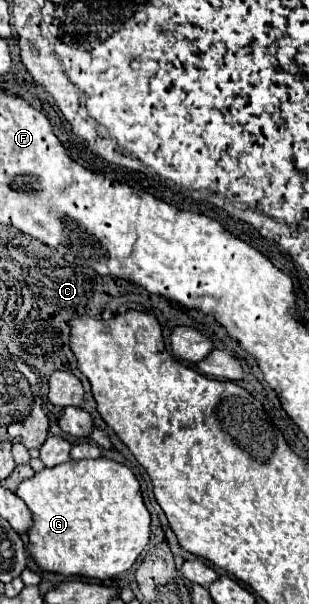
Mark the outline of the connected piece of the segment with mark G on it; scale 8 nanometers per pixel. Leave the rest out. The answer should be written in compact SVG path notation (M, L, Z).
M86 459L68 461L52 469L44 469L34 477L20 483L16 495L24 499L32 513L32 527L28 529L28 553L34 563L48 573L62 577L88 577L110 579L128 571L150 539L150 513L142 501L140 483L134 473L112 459Z

